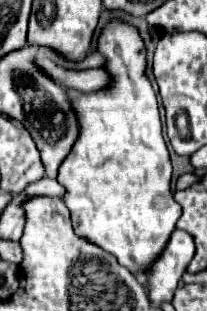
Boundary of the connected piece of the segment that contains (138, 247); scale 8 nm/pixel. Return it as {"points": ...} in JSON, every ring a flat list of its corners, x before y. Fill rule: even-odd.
{"points":[[112,19,102,27,96,49,106,59,102,67,110,75,110,83,96,93,64,89,68,93,68,99,72,101,72,111,76,113,80,133,76,137,76,145,72,145,68,157,60,165,58,181,66,187,64,203,70,209,74,231,96,243,104,251,116,255,118,263,130,269,136,277,144,277,148,265,162,253,166,241,170,239,170,233,174,231,182,209,172,199,170,191,172,165,162,137,156,93,146,75,146,45,140,37,138,27],[158,195,166,197,166,207,154,205,154,199]]}

